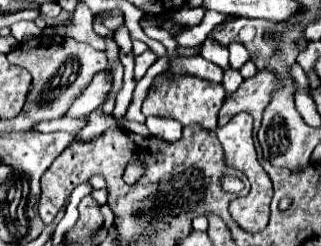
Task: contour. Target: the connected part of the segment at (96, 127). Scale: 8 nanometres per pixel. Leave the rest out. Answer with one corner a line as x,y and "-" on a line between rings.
97,109
95,113
91,113
91,121
75,135
75,141
91,141
95,137
99,137
105,129
111,129
111,127
119,127
119,129
129,129
129,131
135,131
135,133
149,133
145,125
141,123
135,123
135,121
129,121
127,117
115,117
115,115
107,115
103,113
101,109

